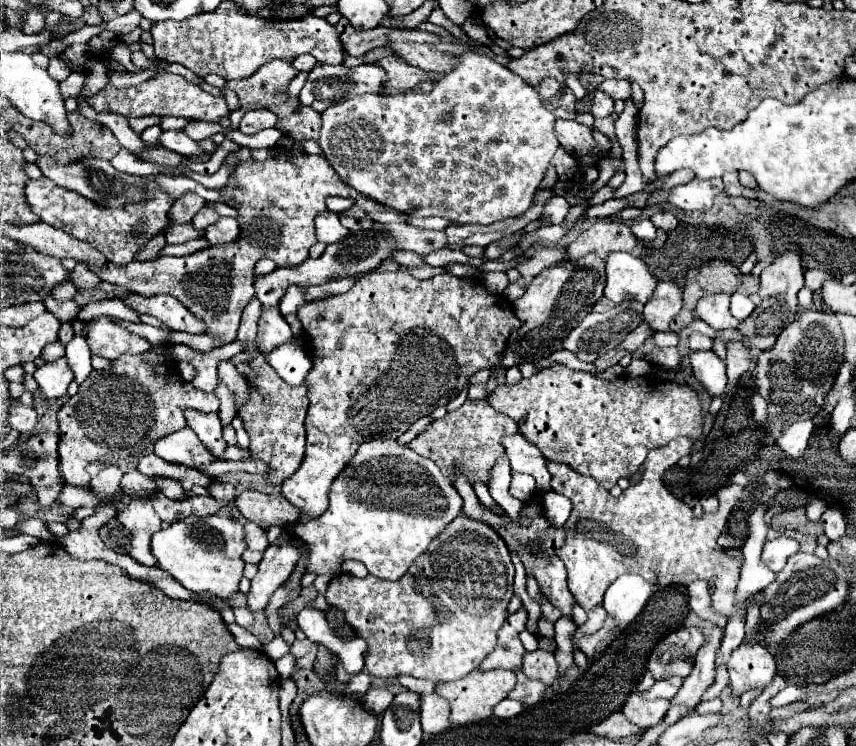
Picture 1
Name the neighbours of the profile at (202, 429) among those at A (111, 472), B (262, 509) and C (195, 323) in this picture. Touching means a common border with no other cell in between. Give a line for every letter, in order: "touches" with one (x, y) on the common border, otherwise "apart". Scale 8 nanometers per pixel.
A: apart
B: apart
C: apart

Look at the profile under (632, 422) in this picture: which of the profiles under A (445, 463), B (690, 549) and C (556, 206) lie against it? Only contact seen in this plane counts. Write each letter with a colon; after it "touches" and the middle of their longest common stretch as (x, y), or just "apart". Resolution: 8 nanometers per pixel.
A: touches (504, 414)
B: touches (579, 472)
C: apart

